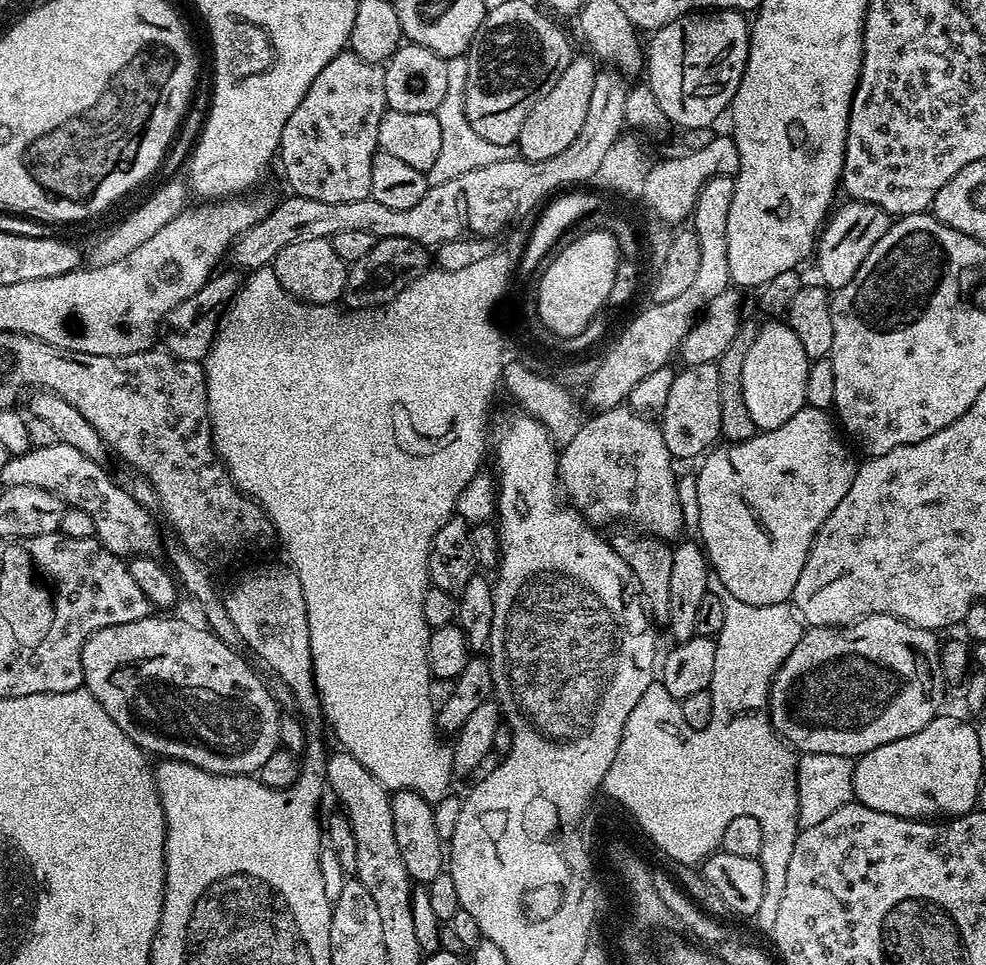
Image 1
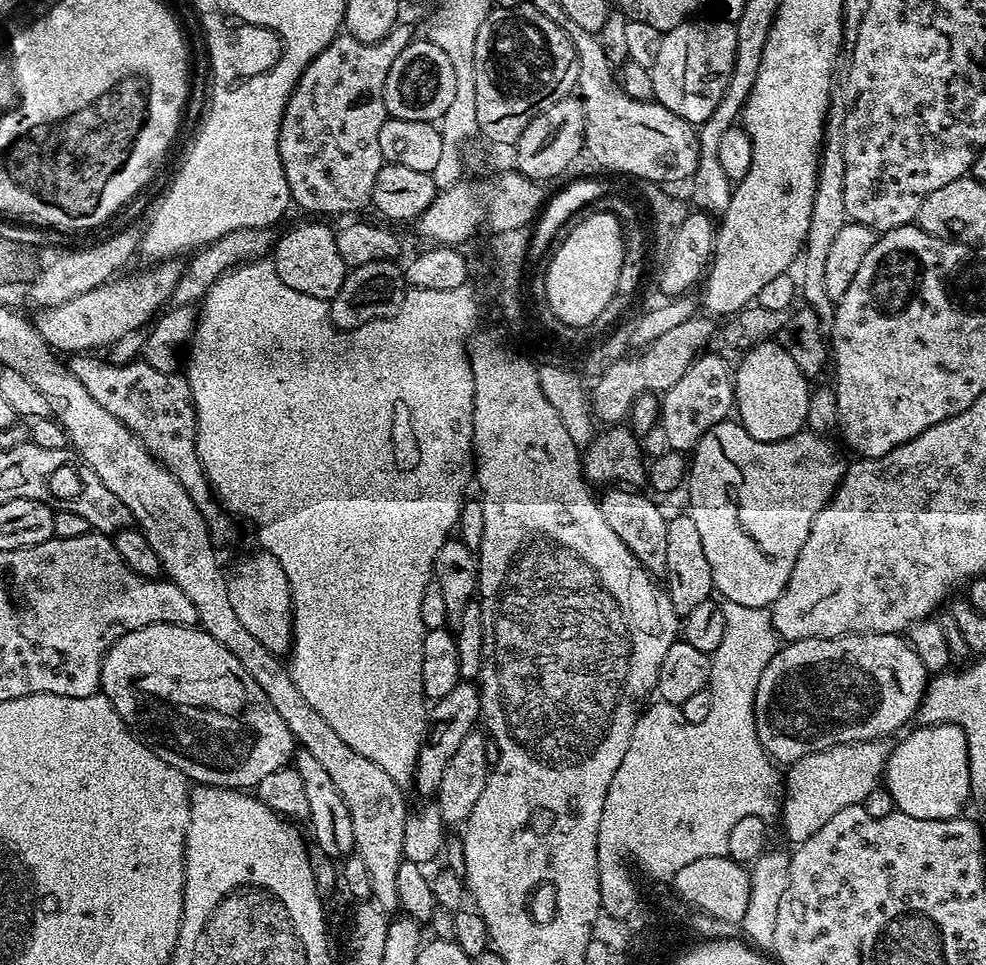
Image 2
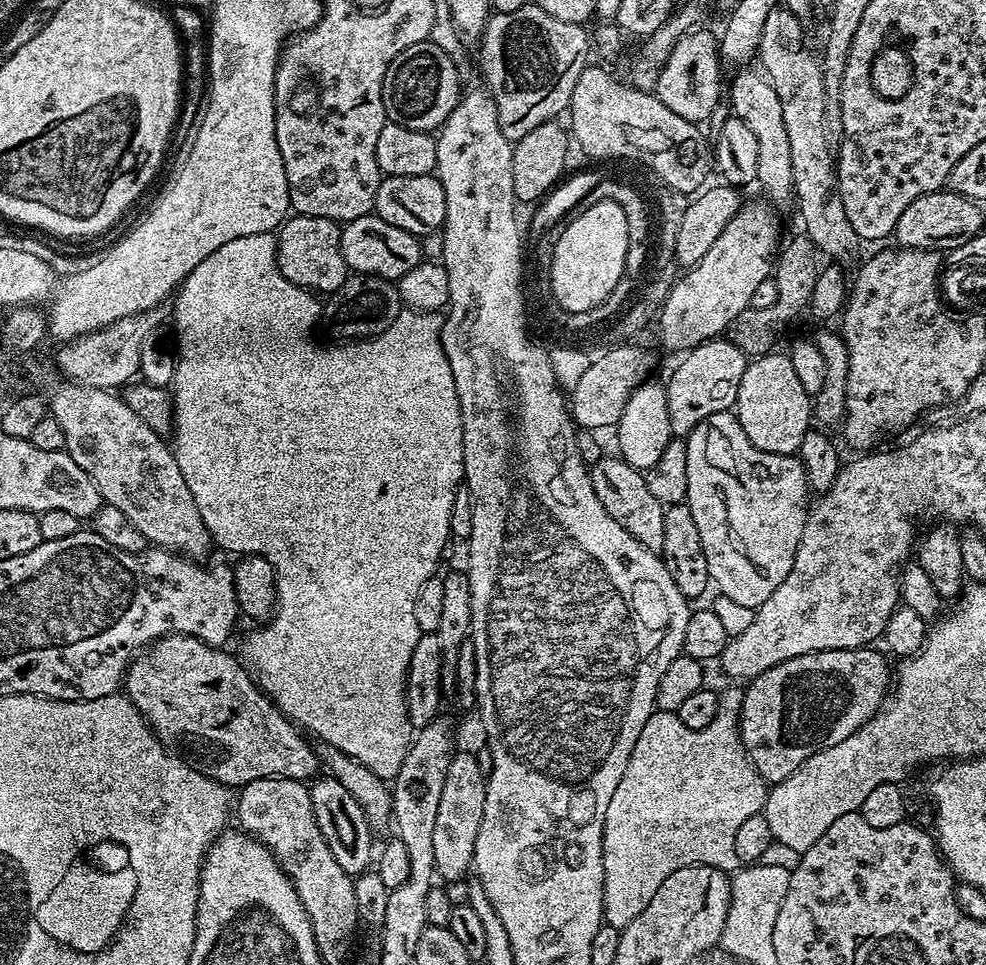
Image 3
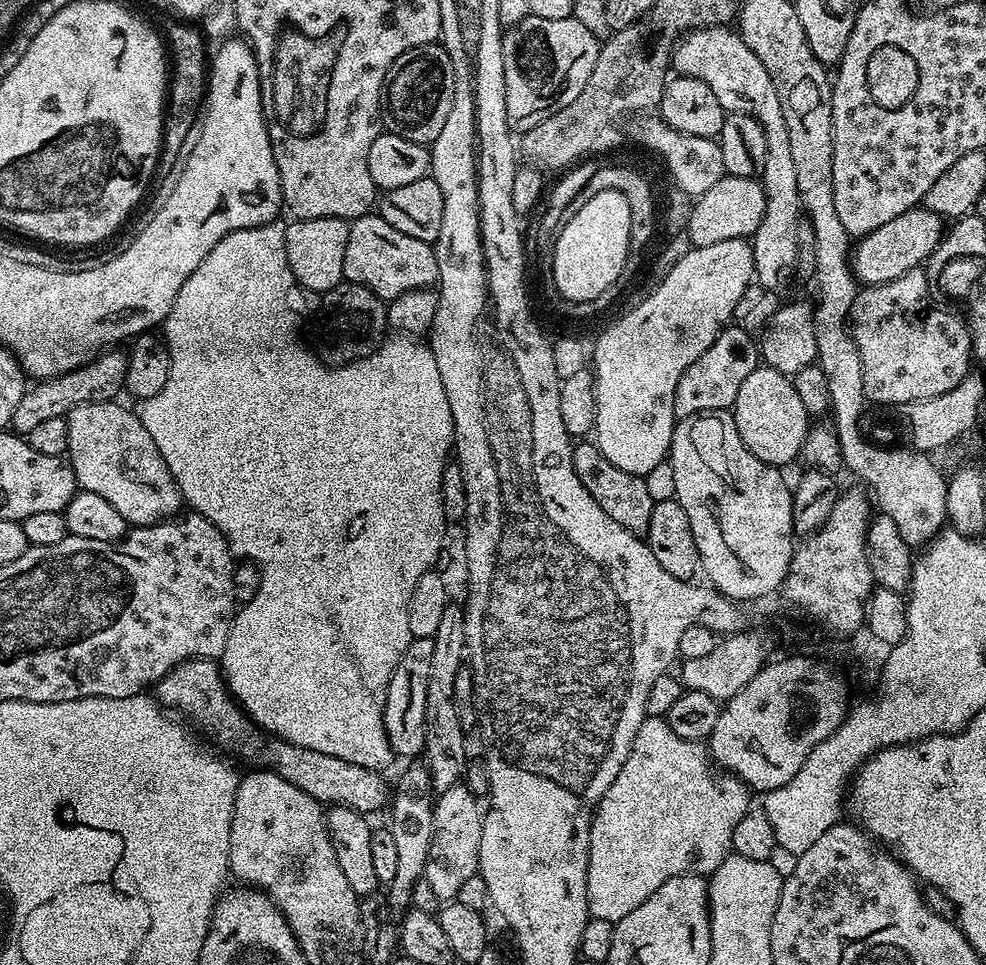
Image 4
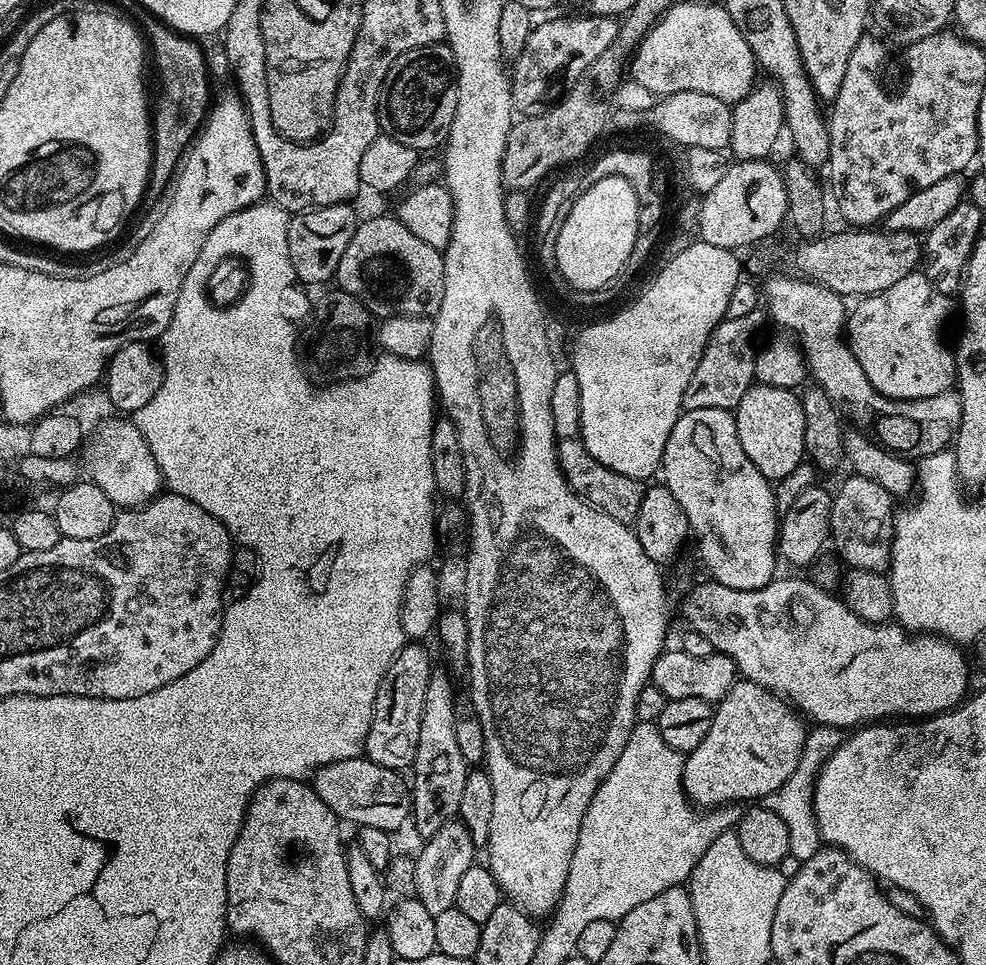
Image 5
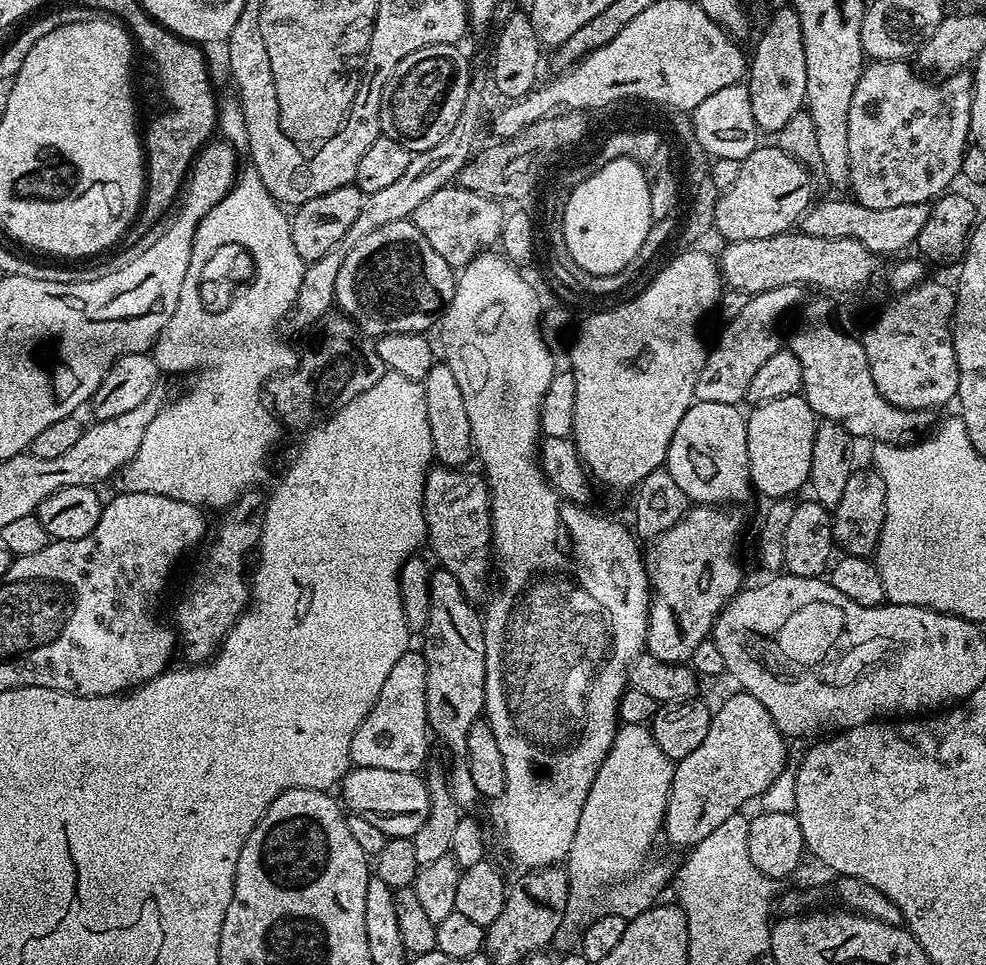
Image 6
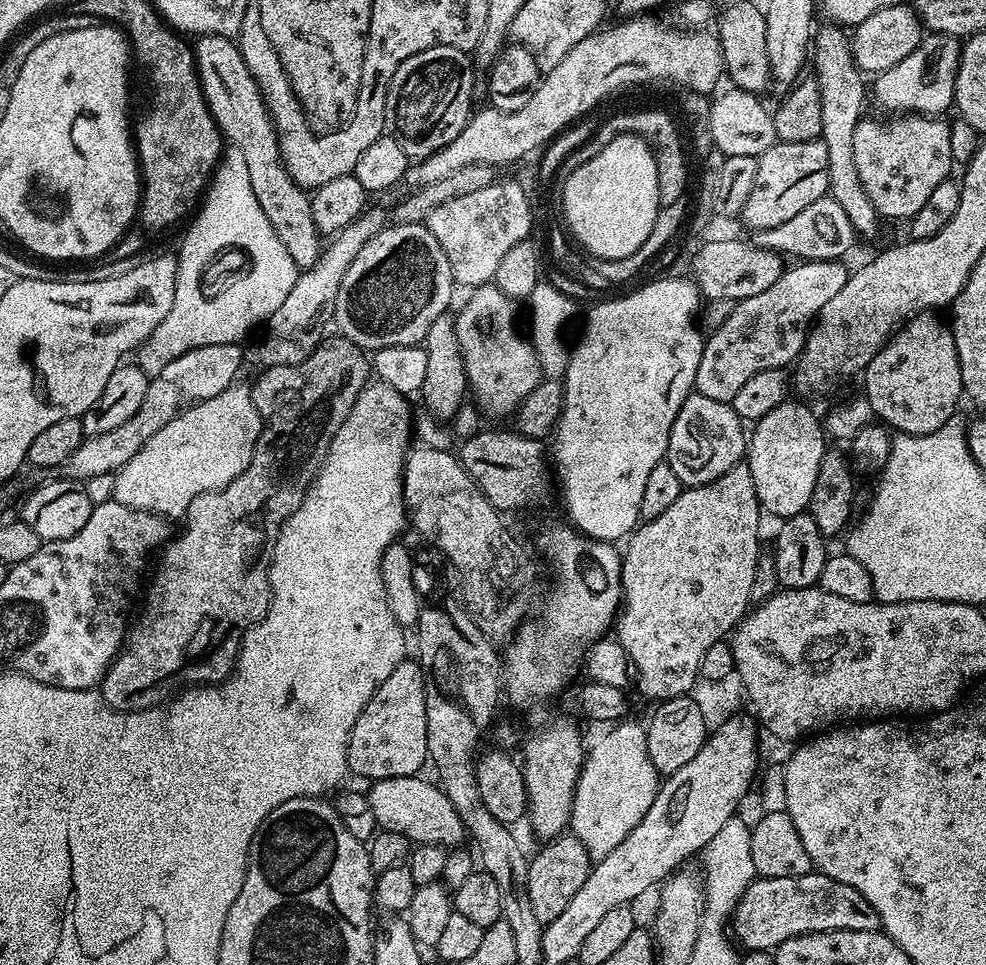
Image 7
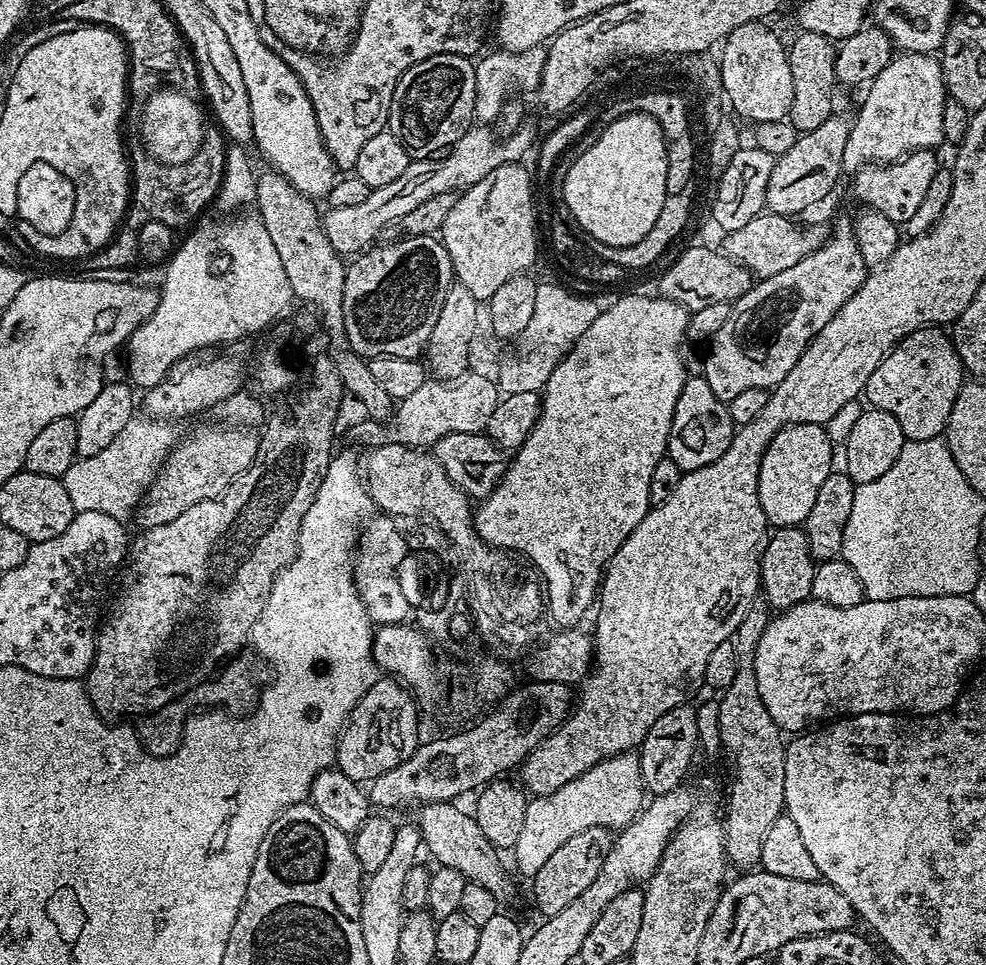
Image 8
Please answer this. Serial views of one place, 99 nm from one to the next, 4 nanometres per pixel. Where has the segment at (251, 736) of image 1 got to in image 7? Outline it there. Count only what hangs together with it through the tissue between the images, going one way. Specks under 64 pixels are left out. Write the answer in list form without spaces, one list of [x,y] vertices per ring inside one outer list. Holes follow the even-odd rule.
[[[423,775],[386,778],[375,781],[366,792],[369,808],[377,825],[386,831],[405,835],[413,845],[439,844],[460,846],[466,840],[464,823],[458,818],[458,810],[450,806],[450,798],[441,790],[439,783],[423,780]]]

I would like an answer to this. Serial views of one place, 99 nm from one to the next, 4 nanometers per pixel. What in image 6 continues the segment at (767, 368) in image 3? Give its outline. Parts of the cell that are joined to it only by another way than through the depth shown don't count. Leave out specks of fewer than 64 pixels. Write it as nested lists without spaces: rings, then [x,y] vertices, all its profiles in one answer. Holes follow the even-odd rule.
[[[803,395],[774,398],[774,402],[757,404],[747,413],[748,464],[752,488],[768,496],[769,501],[795,497],[800,487],[808,484],[810,454],[814,454],[814,434],[818,417]]]

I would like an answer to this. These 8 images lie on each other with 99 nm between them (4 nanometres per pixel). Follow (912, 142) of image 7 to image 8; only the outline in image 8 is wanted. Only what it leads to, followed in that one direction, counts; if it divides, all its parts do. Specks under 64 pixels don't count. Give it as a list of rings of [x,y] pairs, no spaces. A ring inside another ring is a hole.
[[[925,150],[911,152],[909,156],[903,156],[892,164],[868,164],[855,173],[853,179],[856,181],[852,188],[860,199],[859,203],[886,214],[886,218],[890,218],[898,226],[907,225],[908,220],[914,218],[919,204],[922,203],[922,197],[934,178],[938,167],[936,155],[935,151]]]

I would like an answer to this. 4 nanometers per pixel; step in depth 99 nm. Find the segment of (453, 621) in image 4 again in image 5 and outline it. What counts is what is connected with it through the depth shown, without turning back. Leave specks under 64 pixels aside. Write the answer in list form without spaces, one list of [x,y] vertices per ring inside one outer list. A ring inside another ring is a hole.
[[[433,667],[430,683],[426,685],[426,702],[422,702],[422,726],[418,726],[418,750],[414,750],[414,762],[410,769],[410,791],[412,794],[411,823],[416,823],[416,832],[421,838],[438,834],[442,826],[457,815],[462,790],[465,789],[470,765],[462,758],[456,731],[457,689],[452,689],[452,680],[440,669]]]

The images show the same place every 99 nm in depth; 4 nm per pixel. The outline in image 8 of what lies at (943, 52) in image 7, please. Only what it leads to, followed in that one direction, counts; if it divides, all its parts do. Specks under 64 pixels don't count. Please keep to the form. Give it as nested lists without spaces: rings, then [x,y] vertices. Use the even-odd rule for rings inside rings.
[[[926,52],[893,55],[892,61],[884,67],[882,74],[872,79],[865,92],[868,93],[860,104],[860,113],[852,120],[850,138],[846,138],[846,150],[842,150],[840,167],[845,173],[855,174],[868,164],[892,164],[911,152],[936,150],[939,144],[945,143],[942,120],[946,89],[940,61],[935,55]]]

